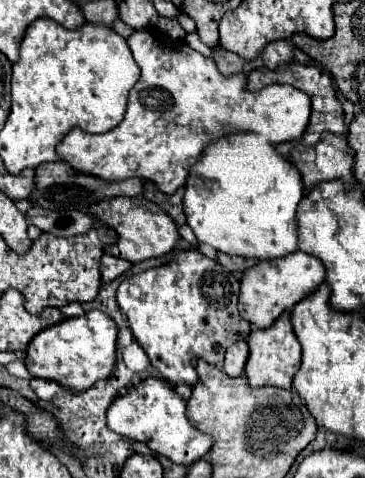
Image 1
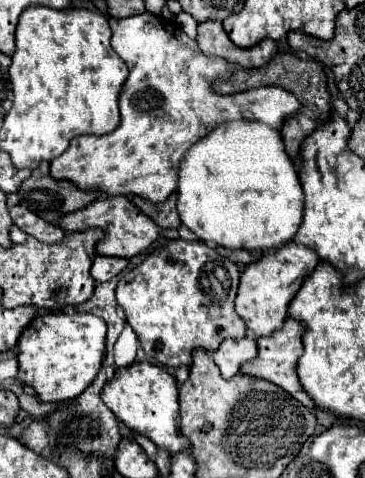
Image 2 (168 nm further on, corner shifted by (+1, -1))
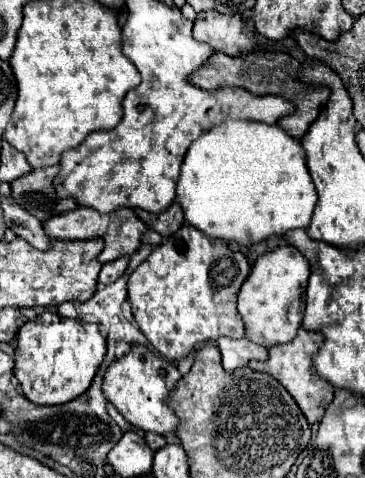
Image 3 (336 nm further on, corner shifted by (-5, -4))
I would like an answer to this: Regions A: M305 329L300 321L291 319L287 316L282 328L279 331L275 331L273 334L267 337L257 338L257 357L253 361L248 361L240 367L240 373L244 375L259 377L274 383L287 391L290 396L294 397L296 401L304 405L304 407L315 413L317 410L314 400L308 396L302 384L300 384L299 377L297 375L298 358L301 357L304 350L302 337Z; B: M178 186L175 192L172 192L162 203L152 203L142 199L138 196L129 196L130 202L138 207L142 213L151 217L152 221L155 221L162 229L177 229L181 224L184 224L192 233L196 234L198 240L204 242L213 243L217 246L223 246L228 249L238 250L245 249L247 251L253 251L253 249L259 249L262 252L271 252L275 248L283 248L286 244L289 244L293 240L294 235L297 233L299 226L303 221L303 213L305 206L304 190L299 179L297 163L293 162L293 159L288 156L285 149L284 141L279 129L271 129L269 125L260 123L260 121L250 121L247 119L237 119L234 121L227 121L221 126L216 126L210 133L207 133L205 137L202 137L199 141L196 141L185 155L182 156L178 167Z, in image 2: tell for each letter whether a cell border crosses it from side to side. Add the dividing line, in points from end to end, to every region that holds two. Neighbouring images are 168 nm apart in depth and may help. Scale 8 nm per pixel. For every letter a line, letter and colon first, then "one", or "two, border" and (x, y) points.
A: one
B: two, border (176, 191), (176, 211), (181, 223)

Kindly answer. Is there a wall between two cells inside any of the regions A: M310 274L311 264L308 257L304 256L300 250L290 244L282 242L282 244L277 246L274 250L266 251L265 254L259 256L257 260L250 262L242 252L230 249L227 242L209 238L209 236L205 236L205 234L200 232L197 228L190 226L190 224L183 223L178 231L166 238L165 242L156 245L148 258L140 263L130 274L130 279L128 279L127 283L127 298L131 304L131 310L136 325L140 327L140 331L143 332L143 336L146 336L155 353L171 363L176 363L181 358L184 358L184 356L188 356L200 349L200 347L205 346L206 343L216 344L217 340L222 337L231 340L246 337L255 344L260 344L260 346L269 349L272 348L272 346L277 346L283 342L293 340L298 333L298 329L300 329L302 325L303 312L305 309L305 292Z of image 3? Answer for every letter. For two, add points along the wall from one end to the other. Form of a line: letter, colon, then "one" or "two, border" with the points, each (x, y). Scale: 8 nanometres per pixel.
A: two, border (252, 262), (249, 273), (241, 283), (236, 296), (236, 308), (244, 326), (245, 336)

